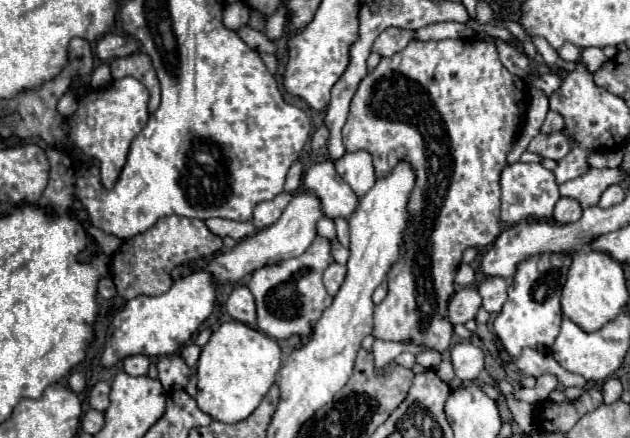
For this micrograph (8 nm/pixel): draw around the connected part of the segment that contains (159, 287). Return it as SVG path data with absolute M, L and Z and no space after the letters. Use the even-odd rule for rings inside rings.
M168 215L158 219L150 231L144 231L142 235L126 239L120 249L112 255L110 261L110 273L118 287L120 297L132 299L138 295L162 295L170 289L172 279L170 271L186 263L190 259L198 259L210 253L216 253L222 247L222 239L218 243L218 235L214 235L202 219L186 219L180 215Z

